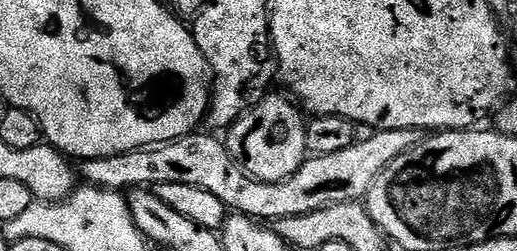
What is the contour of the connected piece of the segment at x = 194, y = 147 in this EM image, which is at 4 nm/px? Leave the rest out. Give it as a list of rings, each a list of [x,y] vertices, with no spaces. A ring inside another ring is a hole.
[[[378,130],[376,136],[372,136],[372,140],[364,140],[363,142],[355,140],[352,145],[341,149],[340,152],[328,152],[307,157],[305,164],[293,176],[282,182],[258,182],[255,178],[250,177],[242,169],[242,165],[230,155],[230,150],[221,137],[213,138],[210,134],[202,133],[185,134],[183,138],[177,138],[171,142],[147,146],[145,150],[133,150],[107,158],[85,159],[81,163],[82,170],[80,166],[81,177],[83,174],[89,185],[119,192],[126,192],[131,188],[155,188],[164,184],[188,184],[212,193],[217,200],[223,202],[227,211],[246,214],[249,218],[273,224],[279,218],[316,212],[337,202],[356,202],[365,199],[367,192],[370,191],[376,180],[376,176],[380,176],[380,172],[384,172],[384,168],[388,168],[388,164],[392,164],[392,160],[396,160],[401,154],[408,152],[424,137],[421,130]]]

